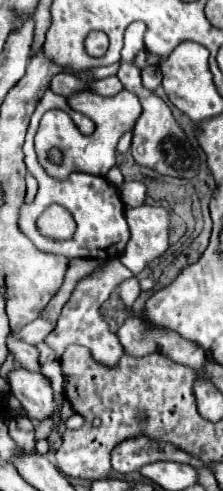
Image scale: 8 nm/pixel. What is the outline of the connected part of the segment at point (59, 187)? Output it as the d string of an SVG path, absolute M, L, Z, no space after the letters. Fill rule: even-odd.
M48 93L44 95L44 99L40 101L40 105L36 107L28 133L26 133L26 143L24 143L24 163L28 167L28 171L36 177L38 181L38 195L34 199L32 205L22 205L20 211L20 229L34 241L34 245L38 249L44 249L46 253L56 253L56 255L64 255L68 259L74 257L82 257L82 259L114 259L118 257L126 243L128 243L128 223L124 217L124 207L120 203L118 191L104 179L104 177L96 177L96 175L88 175L88 173L72 173L66 181L56 181L50 175L46 175L46 171L40 167L40 163L36 161L36 153L34 153L34 133L38 129L38 123L42 119L42 115L50 109L64 109L76 123L76 127L80 129L80 133L90 135L94 131L94 121L78 111L72 111L68 105L66 97L56 95L56 93ZM52 203L60 203L64 209L68 209L72 213L72 217L76 219L76 233L72 235L70 241L54 241L50 237L44 237L38 229L36 229L36 219L42 215L42 211L52 205Z

